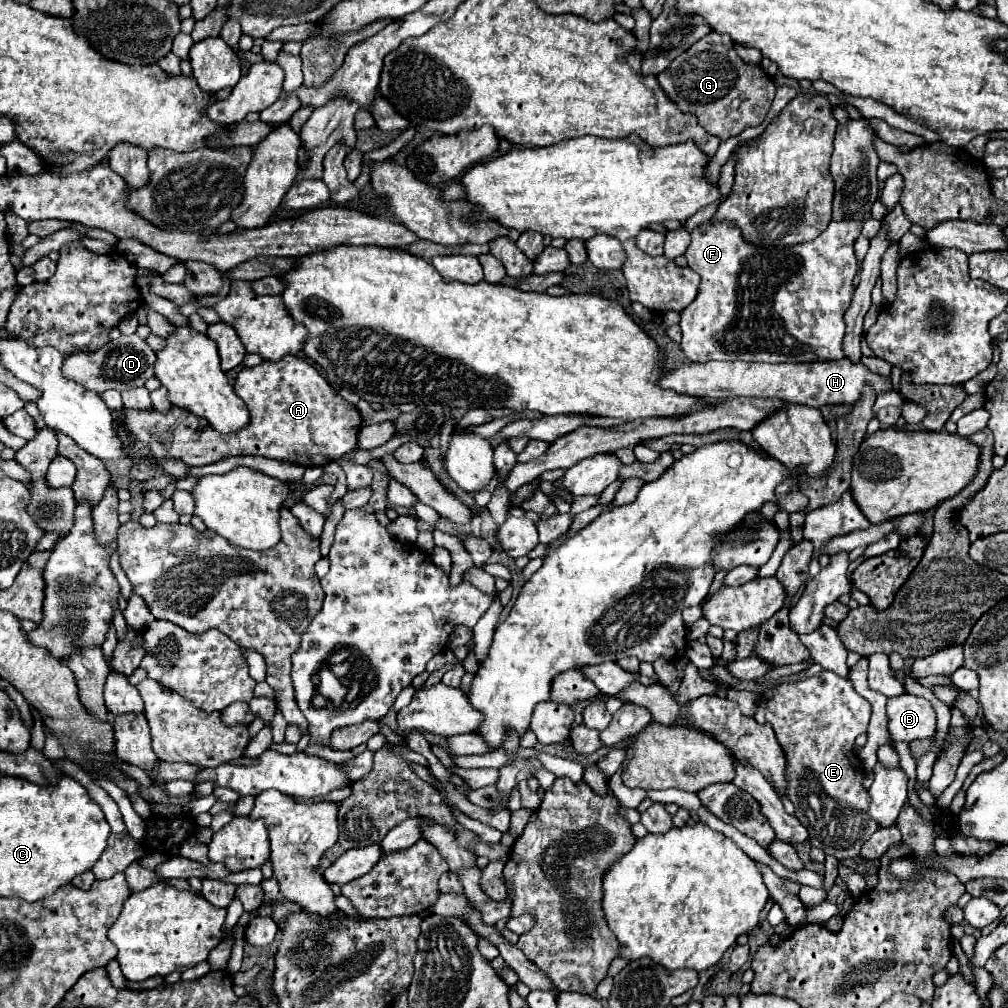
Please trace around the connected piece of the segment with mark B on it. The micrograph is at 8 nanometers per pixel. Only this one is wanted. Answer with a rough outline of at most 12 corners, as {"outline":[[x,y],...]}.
{"outline":[[907,692],[887,700],[895,742],[933,738],[931,702]]}

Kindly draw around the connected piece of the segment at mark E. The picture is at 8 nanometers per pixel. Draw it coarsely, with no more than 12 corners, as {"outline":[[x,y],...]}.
{"outline":[[833,672],[761,696],[811,846],[855,858],[869,818],[853,742],[871,704]]}

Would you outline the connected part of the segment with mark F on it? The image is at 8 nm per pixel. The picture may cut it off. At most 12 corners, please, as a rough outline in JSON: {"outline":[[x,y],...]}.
{"outline":[[861,222],[691,232],[693,362],[841,360]]}

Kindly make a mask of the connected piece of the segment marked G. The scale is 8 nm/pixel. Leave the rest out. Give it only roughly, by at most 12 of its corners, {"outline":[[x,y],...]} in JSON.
{"outline":[[709,32],[659,76],[723,142],[759,126],[773,78]]}

